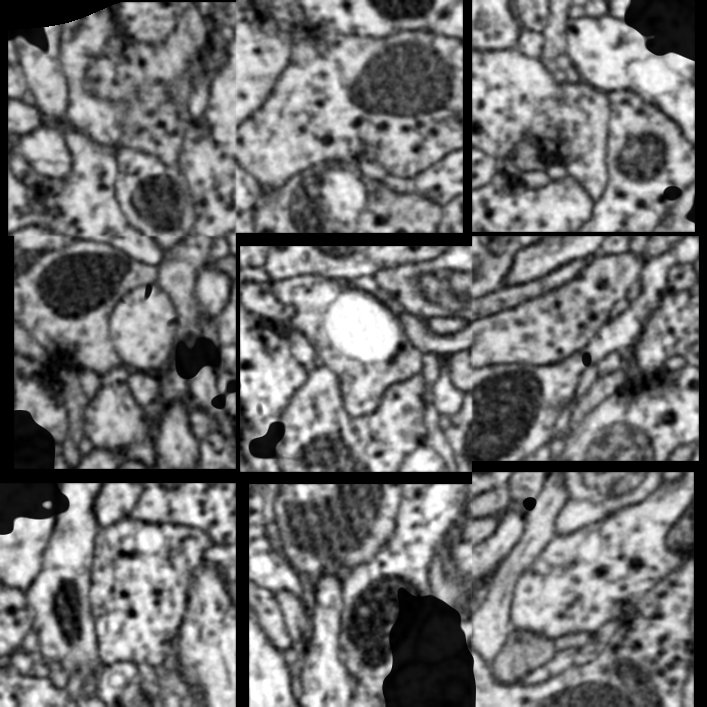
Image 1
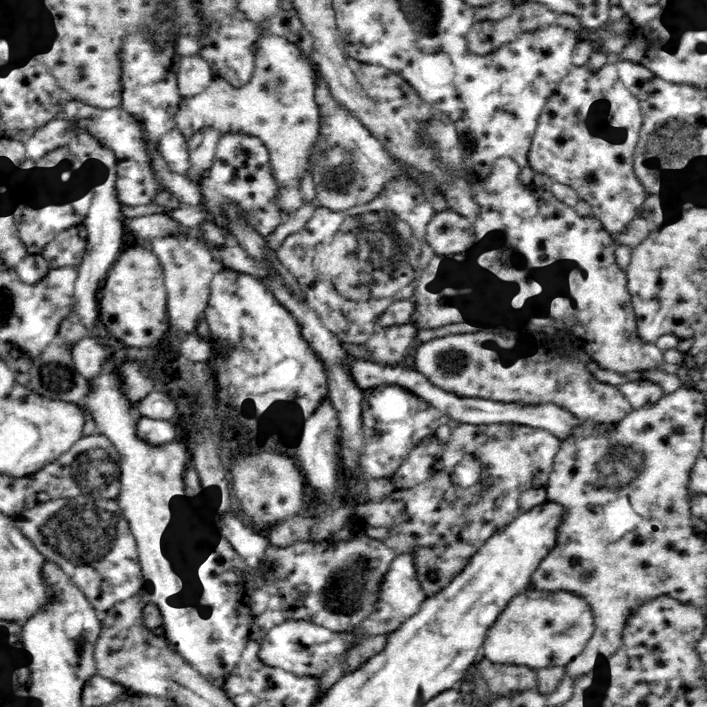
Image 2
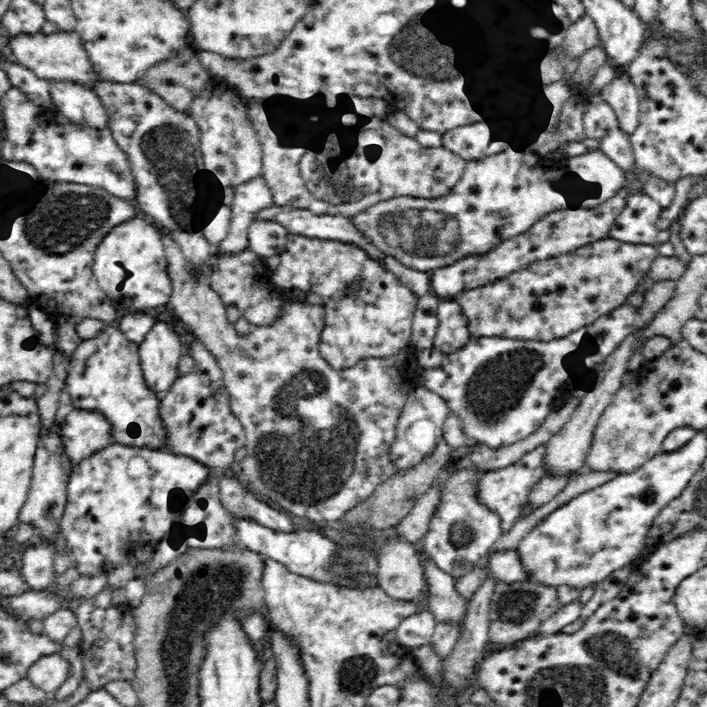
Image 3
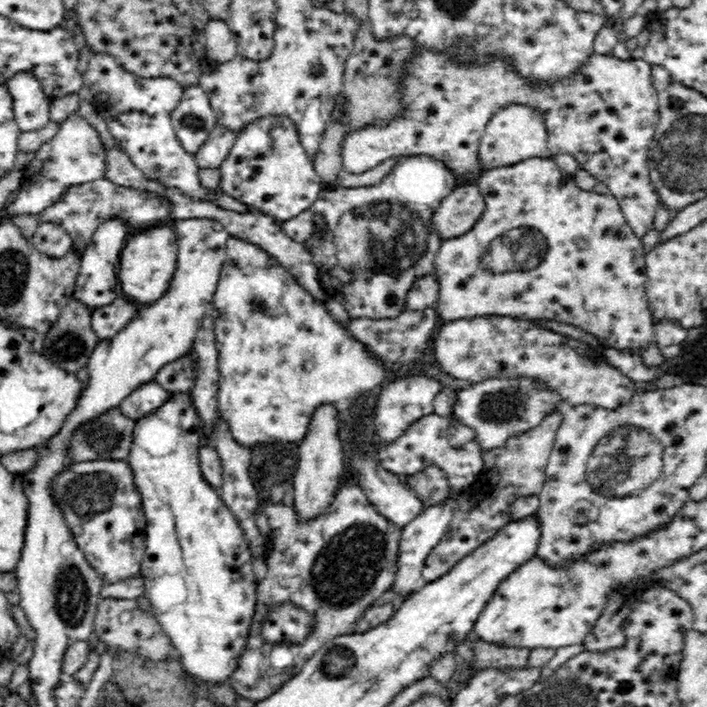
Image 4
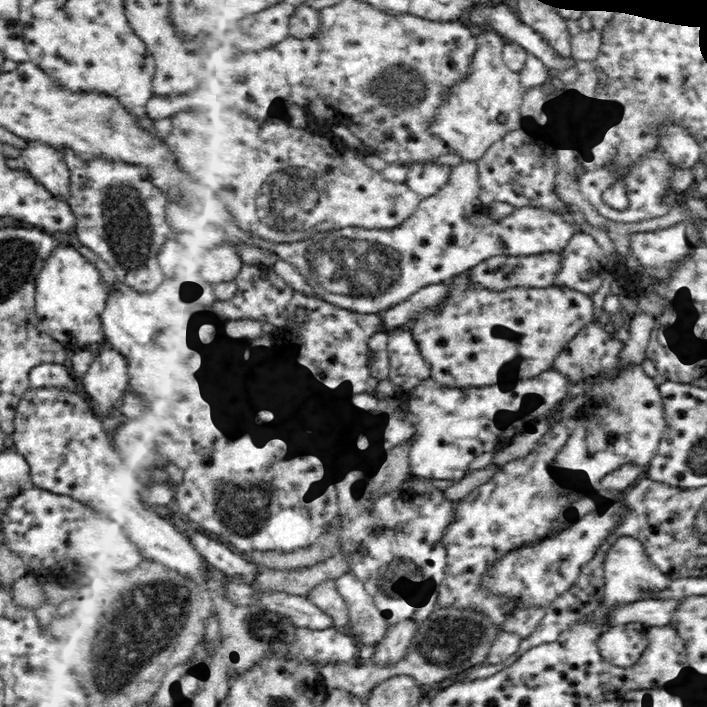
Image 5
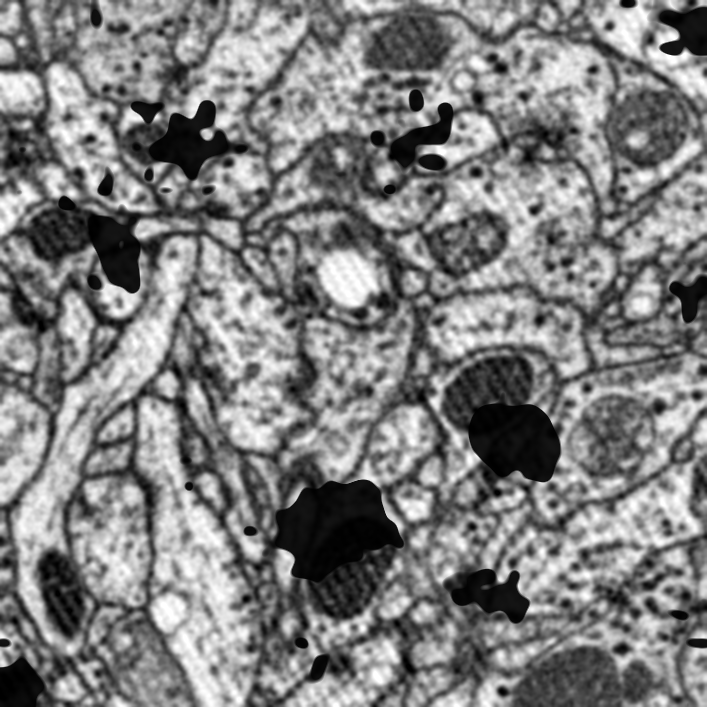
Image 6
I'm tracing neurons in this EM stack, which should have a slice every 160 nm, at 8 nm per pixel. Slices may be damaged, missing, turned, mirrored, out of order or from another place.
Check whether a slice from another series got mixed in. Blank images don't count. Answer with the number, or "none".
none

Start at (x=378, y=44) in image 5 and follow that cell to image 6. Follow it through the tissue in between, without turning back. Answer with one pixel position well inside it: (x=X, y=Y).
(x=388, y=79)

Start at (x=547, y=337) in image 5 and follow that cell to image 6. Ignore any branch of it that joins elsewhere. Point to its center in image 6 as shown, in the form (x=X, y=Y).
(x=516, y=318)

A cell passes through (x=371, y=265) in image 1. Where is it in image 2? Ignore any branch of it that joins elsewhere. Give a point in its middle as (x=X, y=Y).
(x=450, y=234)

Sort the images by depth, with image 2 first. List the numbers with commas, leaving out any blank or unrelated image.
2, 4, 6, 1, 3, 5

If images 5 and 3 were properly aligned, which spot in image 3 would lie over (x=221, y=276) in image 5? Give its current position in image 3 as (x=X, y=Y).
(x=273, y=238)

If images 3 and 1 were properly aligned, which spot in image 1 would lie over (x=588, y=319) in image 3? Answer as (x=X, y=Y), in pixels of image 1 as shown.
(x=579, y=331)

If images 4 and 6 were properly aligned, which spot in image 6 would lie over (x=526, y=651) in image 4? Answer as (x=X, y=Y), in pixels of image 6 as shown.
(x=534, y=640)

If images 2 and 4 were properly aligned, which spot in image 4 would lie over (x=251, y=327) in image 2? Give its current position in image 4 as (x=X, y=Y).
(x=264, y=307)

